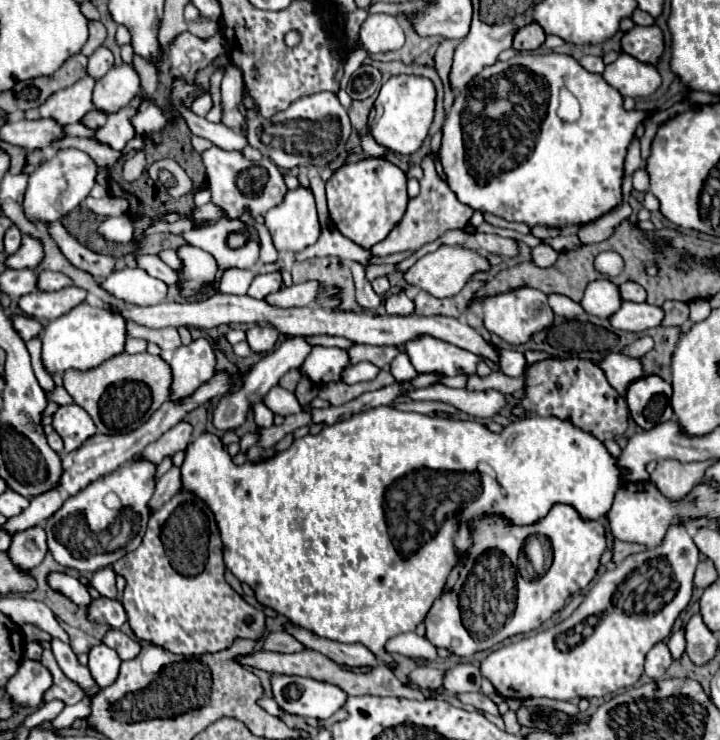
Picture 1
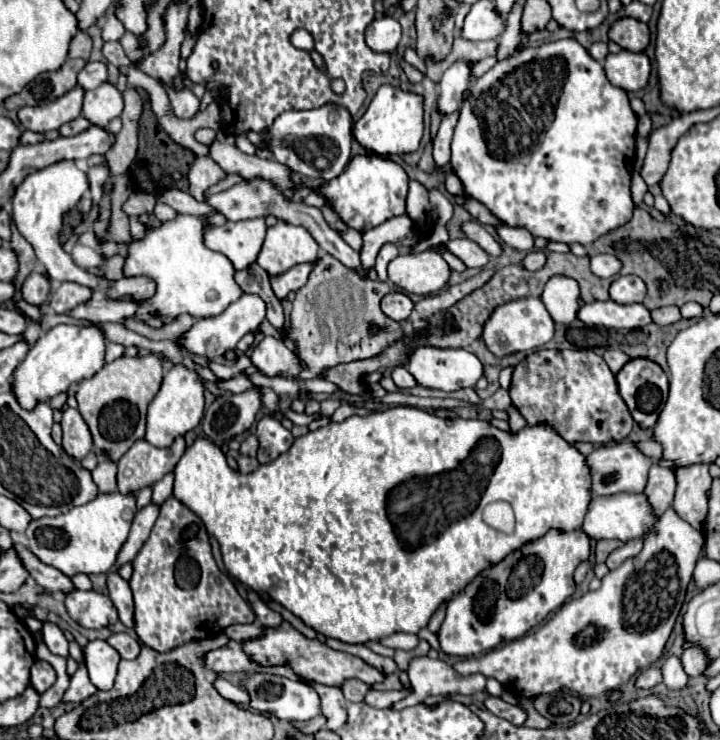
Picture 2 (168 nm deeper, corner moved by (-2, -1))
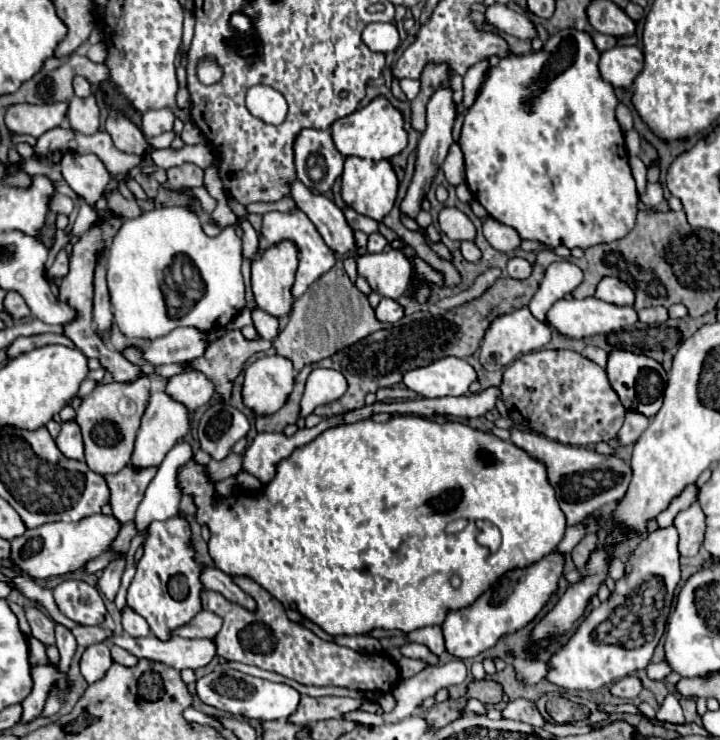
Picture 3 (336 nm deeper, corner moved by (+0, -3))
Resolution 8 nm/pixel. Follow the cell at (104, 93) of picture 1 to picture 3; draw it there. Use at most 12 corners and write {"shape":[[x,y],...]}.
{"shape":[[97,97],[69,101],[67,119],[73,131],[99,131]]}

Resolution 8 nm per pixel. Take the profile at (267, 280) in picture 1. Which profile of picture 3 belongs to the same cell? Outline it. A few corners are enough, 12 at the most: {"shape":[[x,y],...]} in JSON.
{"shape":[[301,209],[263,215],[257,257],[291,239],[299,245],[293,297],[327,273],[335,255]]}

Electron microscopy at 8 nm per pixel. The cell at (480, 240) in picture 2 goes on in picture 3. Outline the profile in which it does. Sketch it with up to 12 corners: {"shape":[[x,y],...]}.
{"shape":[[455,207],[439,213],[449,239],[475,241],[471,219]]}

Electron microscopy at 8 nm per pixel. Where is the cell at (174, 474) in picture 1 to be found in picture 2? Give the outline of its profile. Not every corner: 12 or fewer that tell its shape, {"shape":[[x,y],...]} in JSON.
{"shape":[[149,503],[131,525],[117,567],[135,559],[159,515]]}

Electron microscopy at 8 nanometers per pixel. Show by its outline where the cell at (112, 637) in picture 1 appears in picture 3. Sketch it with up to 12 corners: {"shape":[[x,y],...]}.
{"shape":[[111,645],[111,657],[121,665],[133,667],[139,661],[117,645]]}

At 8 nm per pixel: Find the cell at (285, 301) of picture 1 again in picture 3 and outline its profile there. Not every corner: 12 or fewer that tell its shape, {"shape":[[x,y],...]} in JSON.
{"shape":[[197,327],[151,341],[143,357],[151,365],[201,357],[209,331]]}

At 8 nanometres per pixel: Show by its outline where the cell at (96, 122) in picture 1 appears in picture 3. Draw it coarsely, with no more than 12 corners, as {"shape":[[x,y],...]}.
{"shape":[[55,127],[41,135],[35,155],[65,149],[75,139],[71,127]]}

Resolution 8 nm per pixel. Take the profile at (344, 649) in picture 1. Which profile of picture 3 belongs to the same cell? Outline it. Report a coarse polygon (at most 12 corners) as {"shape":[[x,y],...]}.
{"shape":[[205,567],[201,581],[209,591],[255,611],[253,597],[243,593],[221,569]]}

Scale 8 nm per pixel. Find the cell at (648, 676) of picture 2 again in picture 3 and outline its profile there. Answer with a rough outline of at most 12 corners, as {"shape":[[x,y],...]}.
{"shape":[[637,677],[613,683],[611,693],[635,699],[643,689]]}

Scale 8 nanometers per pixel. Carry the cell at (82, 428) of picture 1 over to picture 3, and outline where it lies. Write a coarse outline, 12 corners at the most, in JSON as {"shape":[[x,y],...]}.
{"shape":[[77,421],[61,423],[55,439],[59,451],[83,461],[83,439]]}

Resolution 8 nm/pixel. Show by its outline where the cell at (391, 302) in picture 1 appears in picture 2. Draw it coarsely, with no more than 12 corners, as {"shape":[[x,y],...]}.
{"shape":[[401,291],[381,299],[381,311],[395,321],[405,321],[413,301]]}

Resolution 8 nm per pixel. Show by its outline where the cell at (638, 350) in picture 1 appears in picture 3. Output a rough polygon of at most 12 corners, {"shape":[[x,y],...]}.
{"shape":[[585,347],[583,355],[599,367],[607,365],[609,355],[599,347]]}

